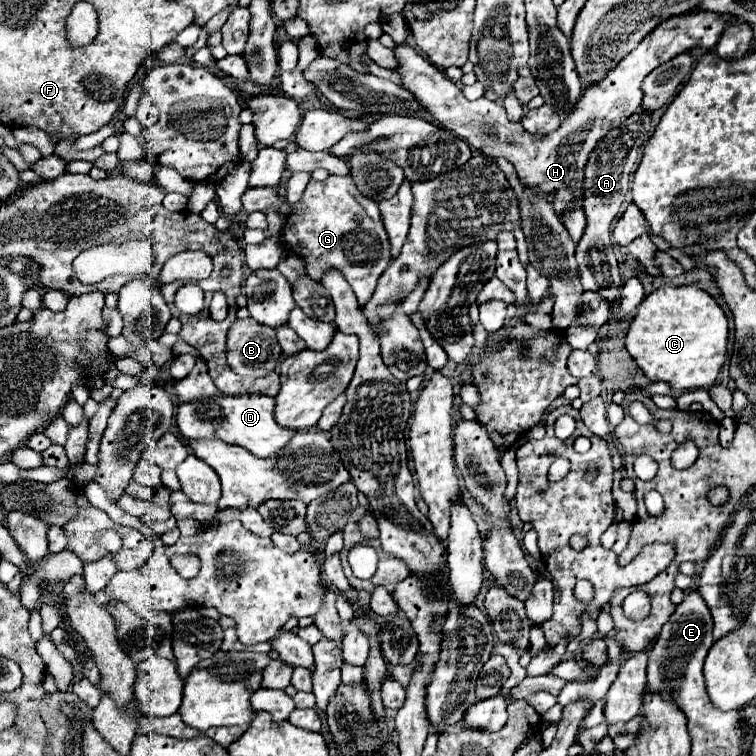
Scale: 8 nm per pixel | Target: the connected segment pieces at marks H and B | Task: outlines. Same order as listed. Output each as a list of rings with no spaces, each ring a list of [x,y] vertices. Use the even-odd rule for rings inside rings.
[[[711,12],[683,14],[665,20],[663,24],[659,24],[659,28],[655,28],[655,32],[651,32],[651,36],[645,36],[641,44],[633,52],[629,52],[615,70],[611,70],[601,82],[587,88],[577,102],[573,114],[567,116],[567,120],[563,120],[563,124],[547,136],[529,134],[521,124],[509,122],[505,108],[499,102],[487,98],[479,98],[475,102],[467,100],[459,86],[445,78],[445,74],[429,60],[425,60],[411,44],[397,44],[393,48],[393,54],[397,58],[395,72],[401,76],[401,86],[407,88],[443,128],[451,130],[457,138],[467,140],[469,146],[485,156],[507,158],[515,166],[523,186],[539,192],[539,196],[545,196],[553,204],[557,216],[563,220],[569,204],[583,206],[583,172],[599,140],[607,132],[619,128],[641,106],[641,84],[645,76],[679,52],[715,46],[723,32],[723,26],[723,20],[719,20],[719,16]]]
[[[235,320],[227,336],[227,362],[239,376],[265,376],[281,362],[281,348],[275,328],[267,328],[255,320]]]

